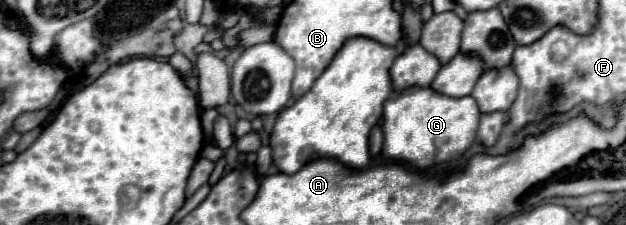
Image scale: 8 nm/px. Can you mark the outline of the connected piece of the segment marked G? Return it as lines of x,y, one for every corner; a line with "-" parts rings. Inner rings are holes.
409,86
397,96
385,100
383,114
383,154
395,160
409,162
417,168
429,168
463,154
475,140
479,126
479,106
471,96
451,98
433,88

